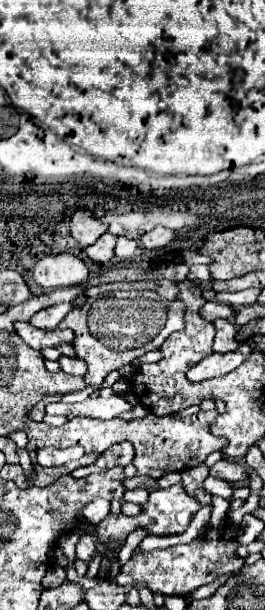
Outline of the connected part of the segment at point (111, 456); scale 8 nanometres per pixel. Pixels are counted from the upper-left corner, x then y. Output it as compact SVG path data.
M121 442L121 444L111 446L107 452L103 452L95 464L73 470L71 476L73 478L83 478L83 476L87 476L95 470L101 472L101 470L109 470L109 468L115 468L115 466L125 468L127 464L131 464L131 460L133 460L133 446L129 442Z

